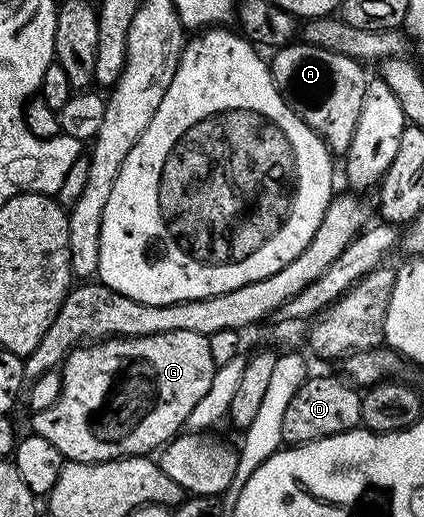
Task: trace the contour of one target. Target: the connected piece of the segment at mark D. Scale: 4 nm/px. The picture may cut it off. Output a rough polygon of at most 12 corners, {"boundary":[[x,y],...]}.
{"boundary":[[313,375],[283,411],[283,442],[349,433],[362,394],[348,380]]}

